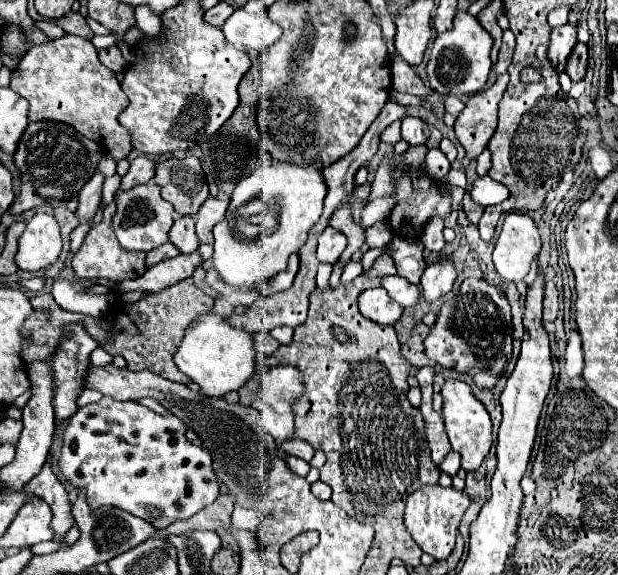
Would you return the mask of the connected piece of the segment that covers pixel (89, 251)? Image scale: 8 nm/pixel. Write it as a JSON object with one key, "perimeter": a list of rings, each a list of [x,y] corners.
{"perimeter":[[[110,203],[106,209],[104,209],[104,219],[98,227],[92,227],[80,247],[80,251],[72,257],[72,269],[74,273],[80,277],[80,279],[110,279],[114,283],[120,283],[124,279],[138,279],[144,275],[146,271],[146,253],[132,253],[132,251],[124,251],[120,249],[120,245],[116,243],[116,237],[112,235],[112,229],[108,227],[108,219],[112,217],[112,211],[114,211],[114,203]]]}

